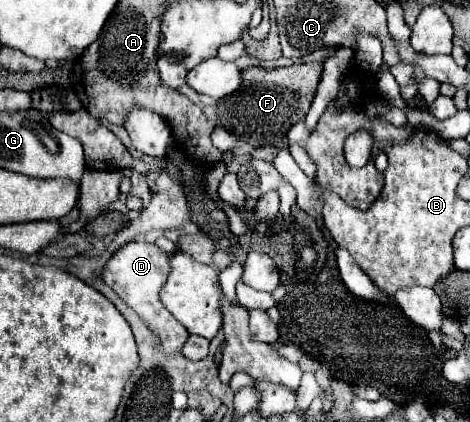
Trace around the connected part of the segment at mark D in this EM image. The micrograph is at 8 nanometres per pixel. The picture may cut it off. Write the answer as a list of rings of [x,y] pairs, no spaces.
[[[126,243],[120,247],[112,259],[108,261],[102,277],[106,285],[110,285],[134,311],[140,313],[140,317],[146,321],[146,325],[160,337],[166,353],[178,353],[184,343],[188,341],[188,329],[176,321],[174,315],[168,313],[168,309],[160,301],[160,289],[164,287],[170,273],[170,257],[154,243]]]

